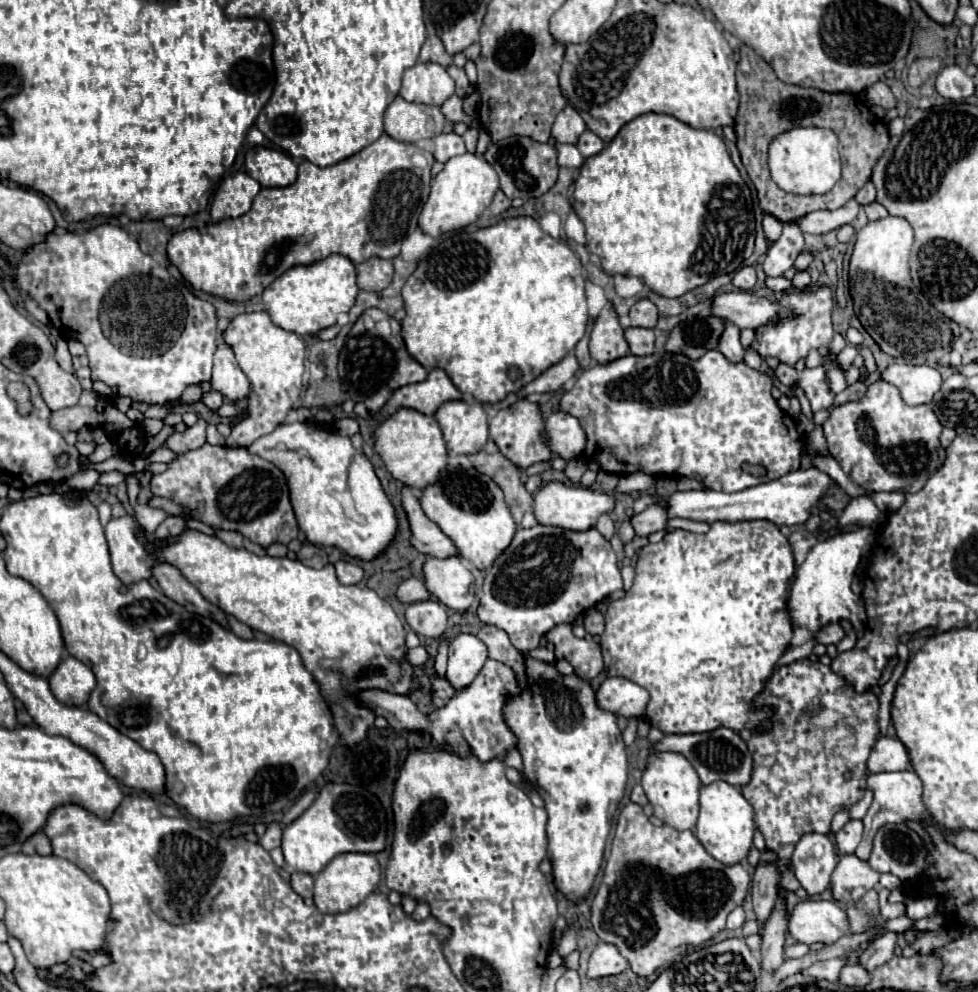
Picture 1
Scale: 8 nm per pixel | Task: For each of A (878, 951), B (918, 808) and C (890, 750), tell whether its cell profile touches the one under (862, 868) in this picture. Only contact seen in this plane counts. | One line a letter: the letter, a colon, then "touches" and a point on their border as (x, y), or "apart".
A: apart
B: touches (860, 857)
C: apart

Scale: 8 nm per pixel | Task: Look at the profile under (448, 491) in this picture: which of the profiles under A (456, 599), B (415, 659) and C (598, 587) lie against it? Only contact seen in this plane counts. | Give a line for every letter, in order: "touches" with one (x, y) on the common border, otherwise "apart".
A: touches (462, 558)
B: apart
C: touches (502, 552)

